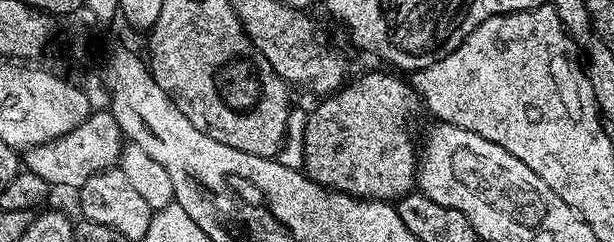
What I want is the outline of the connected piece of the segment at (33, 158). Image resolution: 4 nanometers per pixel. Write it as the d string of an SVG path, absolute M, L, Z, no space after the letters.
M93 110L82 122L82 126L74 126L70 134L57 140L42 142L38 146L27 149L22 156L22 164L27 171L38 174L50 186L56 184L60 188L79 190L86 178L94 178L94 174L115 169L120 163L120 152L125 146L125 138L118 122L111 111Z

